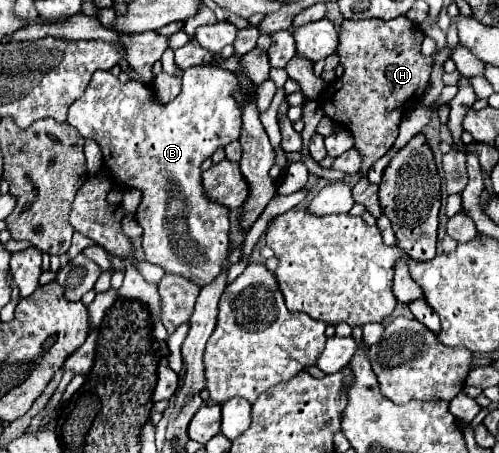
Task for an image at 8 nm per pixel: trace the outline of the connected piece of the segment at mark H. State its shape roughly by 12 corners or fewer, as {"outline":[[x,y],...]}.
{"outline":[[345,20],[325,116],[363,154],[353,200],[383,212],[367,170],[421,102],[421,28]]}

